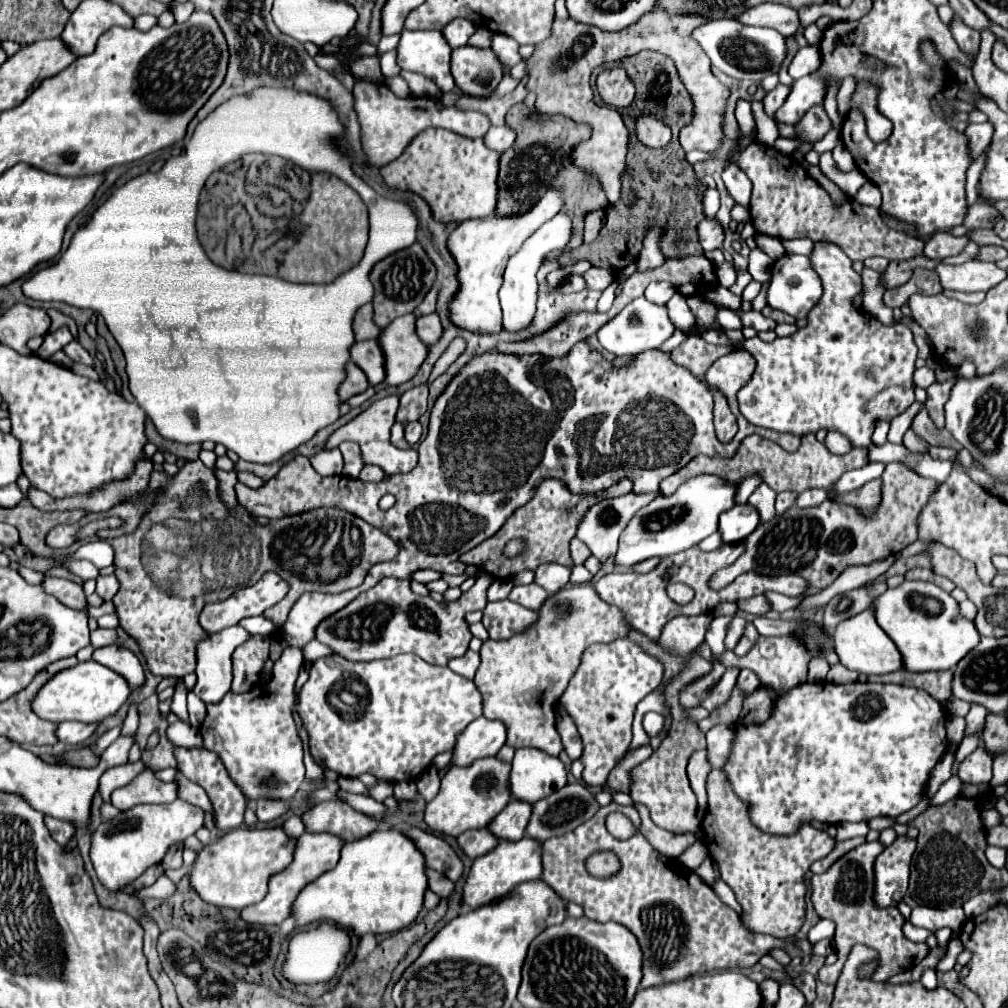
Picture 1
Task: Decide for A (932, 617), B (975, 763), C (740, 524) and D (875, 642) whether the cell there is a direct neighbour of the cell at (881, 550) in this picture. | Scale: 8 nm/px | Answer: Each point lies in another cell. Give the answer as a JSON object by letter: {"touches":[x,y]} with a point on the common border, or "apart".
{"A":"apart","B":"apart","C":{"touches":[751,532]},"D":"apart"}

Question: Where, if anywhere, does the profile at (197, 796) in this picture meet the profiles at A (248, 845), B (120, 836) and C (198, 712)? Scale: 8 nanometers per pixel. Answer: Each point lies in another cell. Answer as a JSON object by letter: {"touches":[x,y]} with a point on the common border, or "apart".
{"A":"apart","B":{"touches":[192,804]},"C":"apart"}

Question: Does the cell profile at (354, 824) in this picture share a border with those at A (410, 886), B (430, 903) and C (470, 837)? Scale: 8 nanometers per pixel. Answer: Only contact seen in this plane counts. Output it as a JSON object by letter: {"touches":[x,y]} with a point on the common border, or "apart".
{"A":{"touches":[363,837]},"B":"apart","C":"apart"}

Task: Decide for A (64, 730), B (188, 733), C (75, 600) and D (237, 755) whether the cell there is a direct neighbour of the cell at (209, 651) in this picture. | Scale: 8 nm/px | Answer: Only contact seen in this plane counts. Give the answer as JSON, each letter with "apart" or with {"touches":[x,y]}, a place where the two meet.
{"A":"apart","B":"apart","C":"apart","D":{"touches":[219,700]}}

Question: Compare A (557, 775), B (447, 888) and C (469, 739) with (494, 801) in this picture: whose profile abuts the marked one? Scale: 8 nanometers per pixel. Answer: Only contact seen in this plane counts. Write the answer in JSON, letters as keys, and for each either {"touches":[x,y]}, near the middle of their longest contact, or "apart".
{"A":{"touches":[508,781]},"B":"apart","C":{"touches":[473,762]}}

